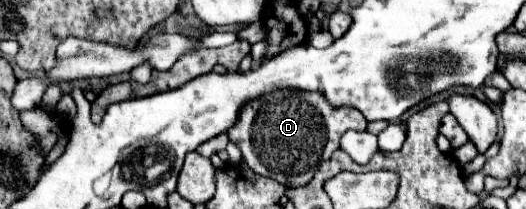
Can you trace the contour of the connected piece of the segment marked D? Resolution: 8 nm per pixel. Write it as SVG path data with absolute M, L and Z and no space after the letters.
M276 91L248 103L240 111L238 123L228 131L228 137L238 149L246 165L264 177L280 181L284 187L306 185L318 165L340 149L340 137L348 131L366 131L368 121L356 109L332 107L322 93L310 91Z

